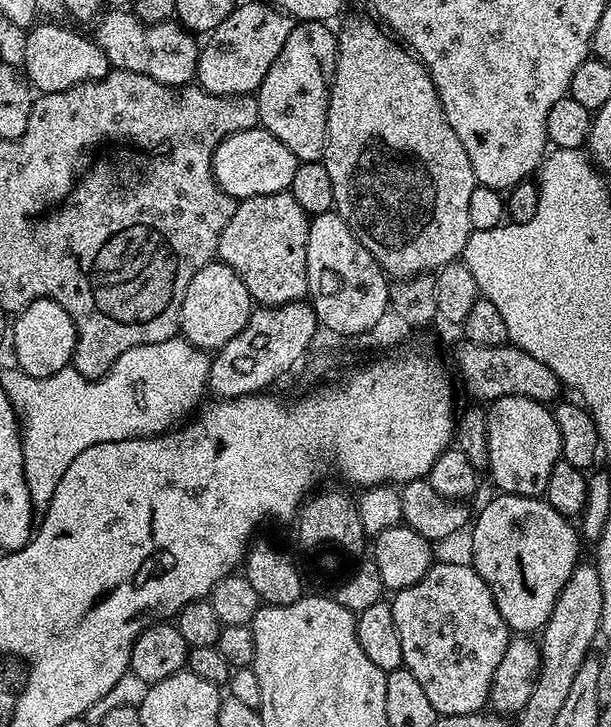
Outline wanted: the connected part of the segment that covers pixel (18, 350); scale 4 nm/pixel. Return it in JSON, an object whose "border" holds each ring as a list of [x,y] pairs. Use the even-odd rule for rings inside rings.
{"border":[[[34,300],[15,317],[10,328],[11,344],[12,352],[16,355],[15,367],[27,376],[44,380],[71,365],[72,355],[76,349],[76,327],[70,314],[66,314],[66,310],[58,306],[58,302]]]}

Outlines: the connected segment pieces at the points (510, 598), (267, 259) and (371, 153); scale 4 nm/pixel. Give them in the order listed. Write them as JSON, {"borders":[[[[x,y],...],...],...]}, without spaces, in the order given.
{"borders":[[[[496,494],[477,516],[475,513],[474,523],[470,528],[470,564],[492,591],[494,602],[513,633],[536,634],[543,629],[558,602],[558,594],[562,594],[570,574],[575,570],[578,563],[576,555],[580,552],[581,541],[578,539],[577,529],[568,524],[571,524],[569,517],[558,514],[558,510],[548,505],[547,499],[534,496]]],[[[291,191],[245,196],[237,203],[234,218],[230,218],[230,222],[226,222],[226,230],[222,230],[216,254],[219,263],[230,266],[230,270],[234,270],[234,274],[238,274],[242,282],[246,282],[246,290],[257,305],[273,308],[295,300],[304,300],[308,296],[306,242],[309,219],[308,213],[302,210],[302,206],[298,206]]],[[[356,16],[345,22],[344,29],[339,29],[336,73],[332,75],[332,89],[328,95],[328,145],[324,147],[322,162],[326,166],[326,174],[330,174],[330,183],[334,186],[334,210],[348,223],[358,242],[362,242],[362,246],[370,250],[370,254],[385,273],[392,278],[432,274],[447,264],[459,261],[463,257],[466,242],[472,237],[474,230],[470,226],[470,194],[474,194],[478,187],[474,166],[470,166],[470,154],[466,154],[462,142],[458,142],[458,134],[454,134],[450,122],[446,122],[438,90],[426,66],[401,41],[389,35],[375,19],[372,20]]]]}

